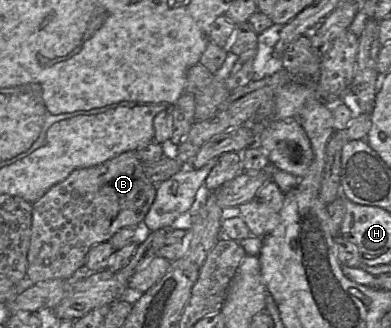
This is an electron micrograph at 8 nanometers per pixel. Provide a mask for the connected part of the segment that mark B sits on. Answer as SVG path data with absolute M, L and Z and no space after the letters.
M126 151L102 164L79 168L32 202L27 277L33 282L68 280L84 269L90 248L107 242L120 229L136 227L156 197L157 185L145 176L135 151Z

